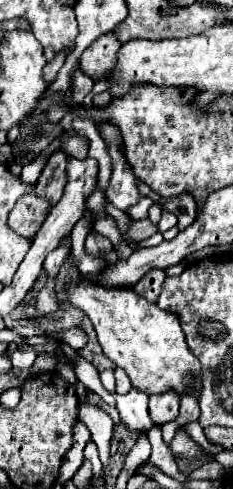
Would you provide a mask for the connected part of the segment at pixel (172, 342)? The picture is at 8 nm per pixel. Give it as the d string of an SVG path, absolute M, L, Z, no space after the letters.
M79 281L79 285L67 289L67 293L69 301L93 321L103 353L117 367L125 369L135 389L147 395L175 391L179 397L197 397L197 391L201 389L199 359L187 349L185 333L175 313L161 311L133 289L107 289Z

